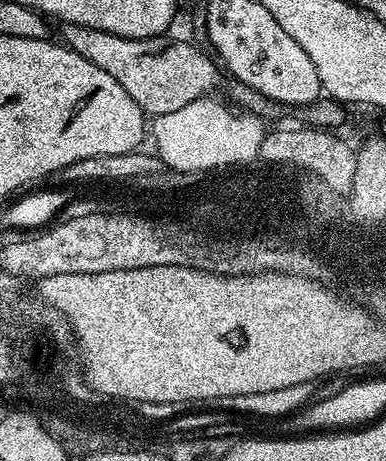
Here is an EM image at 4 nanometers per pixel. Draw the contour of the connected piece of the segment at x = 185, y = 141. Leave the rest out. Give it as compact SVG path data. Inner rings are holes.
M216 98L195 100L182 110L173 110L171 114L162 114L155 117L150 124L150 140L156 143L155 155L160 157L161 165L173 173L212 174L217 170L232 170L235 164L248 164L260 155L260 147L266 135L266 124L259 116L251 112L237 110L227 103L219 104Z

